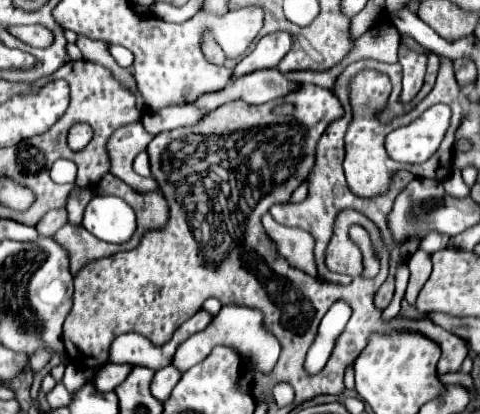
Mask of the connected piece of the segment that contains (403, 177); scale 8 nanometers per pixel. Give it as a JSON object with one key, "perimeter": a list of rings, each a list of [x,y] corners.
{"perimeter":[[[357,61],[353,65],[349,65],[341,77],[339,77],[339,83],[335,85],[335,95],[337,99],[343,103],[343,109],[345,109],[345,117],[343,119],[337,119],[335,123],[331,123],[331,127],[327,127],[327,131],[321,135],[319,143],[317,143],[317,157],[315,157],[315,167],[313,167],[313,173],[309,175],[307,179],[307,185],[309,185],[309,197],[303,201],[303,203],[297,203],[297,205],[275,205],[271,207],[271,215],[277,223],[281,225],[287,225],[287,227],[299,227],[299,229],[305,229],[307,233],[311,233],[315,237],[315,261],[323,261],[325,259],[325,247],[329,243],[329,229],[335,221],[335,215],[343,209],[357,209],[359,213],[367,215],[379,229],[387,229],[387,213],[391,213],[393,209],[393,201],[397,197],[399,191],[403,191],[407,187],[407,183],[411,183],[415,179],[415,175],[411,175],[409,171],[399,171],[393,179],[393,185],[391,185],[391,191],[383,197],[375,197],[375,199],[359,199],[355,195],[351,195],[351,191],[347,189],[347,183],[345,183],[345,175],[343,175],[343,159],[345,159],[345,133],[347,133],[347,127],[353,119],[353,107],[351,107],[351,101],[349,101],[349,95],[347,95],[347,87],[351,83],[351,79],[367,69],[371,63],[375,61]]]}

